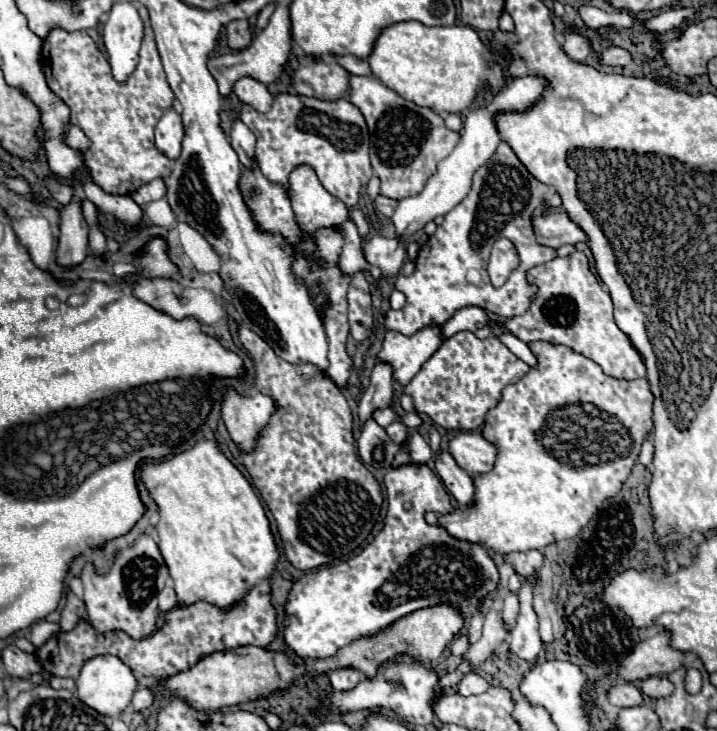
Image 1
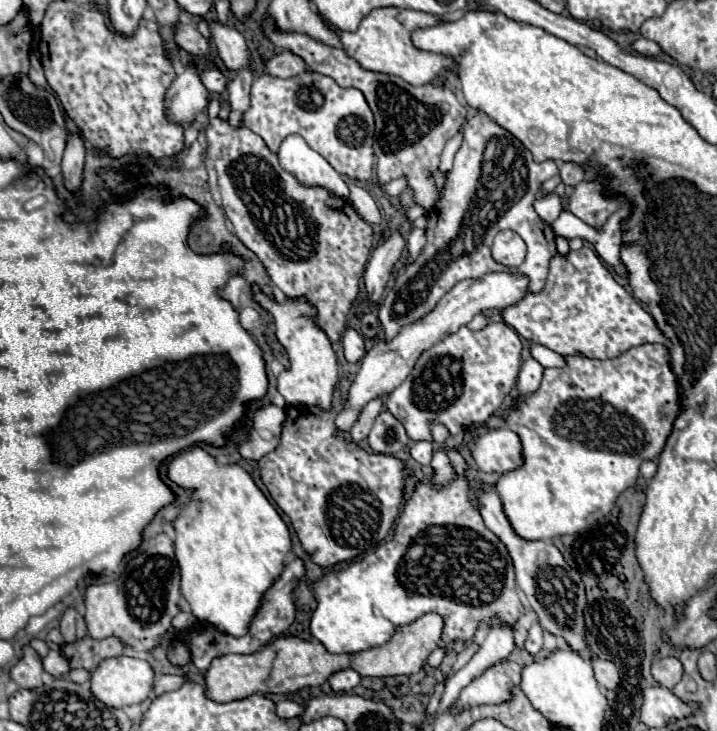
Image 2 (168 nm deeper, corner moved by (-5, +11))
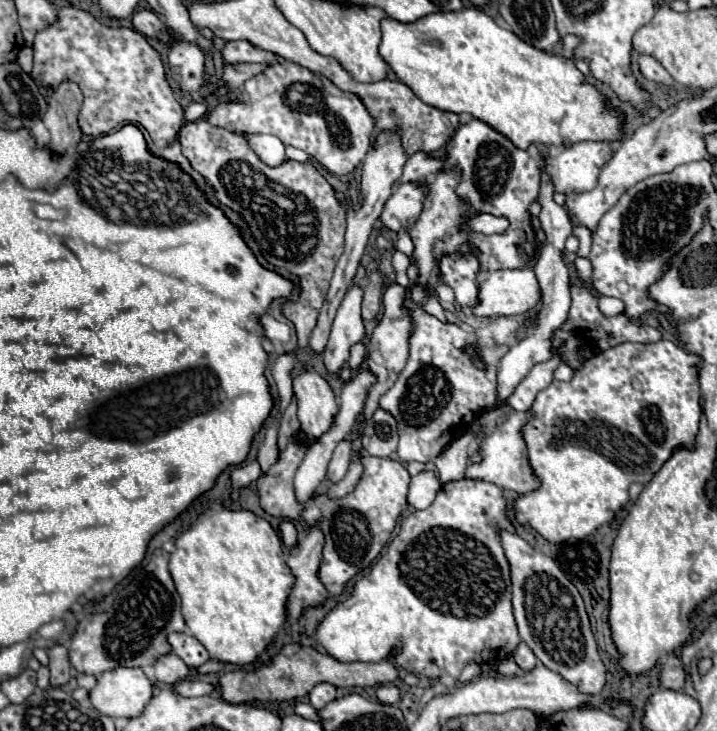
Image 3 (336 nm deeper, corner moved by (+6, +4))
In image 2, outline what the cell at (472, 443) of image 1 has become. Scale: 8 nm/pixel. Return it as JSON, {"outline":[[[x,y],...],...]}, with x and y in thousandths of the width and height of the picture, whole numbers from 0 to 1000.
{"outline":[[[711,585],[675,591],[661,605],[658,627],[672,646],[714,646],[731,632],[725,596]]]}

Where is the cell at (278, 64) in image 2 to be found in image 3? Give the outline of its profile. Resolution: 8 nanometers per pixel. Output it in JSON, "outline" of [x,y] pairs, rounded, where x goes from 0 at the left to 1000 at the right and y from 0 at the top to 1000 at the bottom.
{"outline":[[[336,86],[336,89],[311,89],[311,108],[322,116],[322,119],[331,119],[336,122],[339,114],[361,100],[367,100],[375,89],[364,89],[364,86]]]}

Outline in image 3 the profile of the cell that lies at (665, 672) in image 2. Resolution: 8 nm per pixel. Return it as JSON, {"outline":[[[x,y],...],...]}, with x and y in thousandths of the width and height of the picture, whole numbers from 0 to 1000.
{"outline":[[[936,896],[927,910],[919,918],[919,934],[927,943],[939,943],[939,945],[950,945],[953,934],[955,934],[955,918],[950,912],[950,904],[944,896]]]}

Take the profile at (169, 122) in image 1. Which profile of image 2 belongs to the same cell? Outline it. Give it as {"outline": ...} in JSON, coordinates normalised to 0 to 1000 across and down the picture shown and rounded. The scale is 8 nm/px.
{"outline":[[[262,82],[257,96],[243,107],[232,129],[232,148],[240,167],[262,172],[276,164],[290,145],[293,126],[282,115],[273,93],[273,82]]]}

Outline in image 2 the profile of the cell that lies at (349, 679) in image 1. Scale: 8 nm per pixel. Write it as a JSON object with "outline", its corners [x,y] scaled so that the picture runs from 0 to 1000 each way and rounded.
{"outline":[[[474,917],[474,919],[469,919],[457,927],[460,941],[466,947],[488,947],[494,938],[502,936],[502,930],[505,930],[502,922],[494,919],[494,917]]]}

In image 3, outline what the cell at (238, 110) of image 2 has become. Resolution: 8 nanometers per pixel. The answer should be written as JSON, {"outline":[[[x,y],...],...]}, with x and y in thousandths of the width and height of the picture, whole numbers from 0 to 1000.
{"outline":[[[331,56],[331,59],[314,59],[311,83],[317,89],[333,89],[333,86],[370,86],[370,89],[378,89],[384,83],[384,75],[372,73],[372,70],[364,70],[364,67],[353,64],[350,59]]]}

